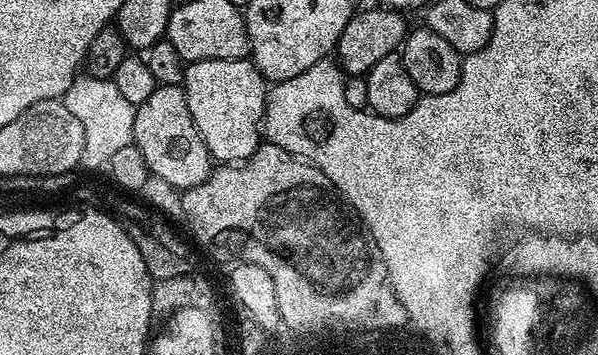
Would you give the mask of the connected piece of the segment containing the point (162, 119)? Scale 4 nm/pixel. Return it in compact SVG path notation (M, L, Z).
M158 85L134 110L134 140L140 155L148 163L151 174L178 189L191 189L204 183L204 179L212 172L212 158L200 131L196 131L196 123L192 123L192 111L188 111L188 99L181 85Z

